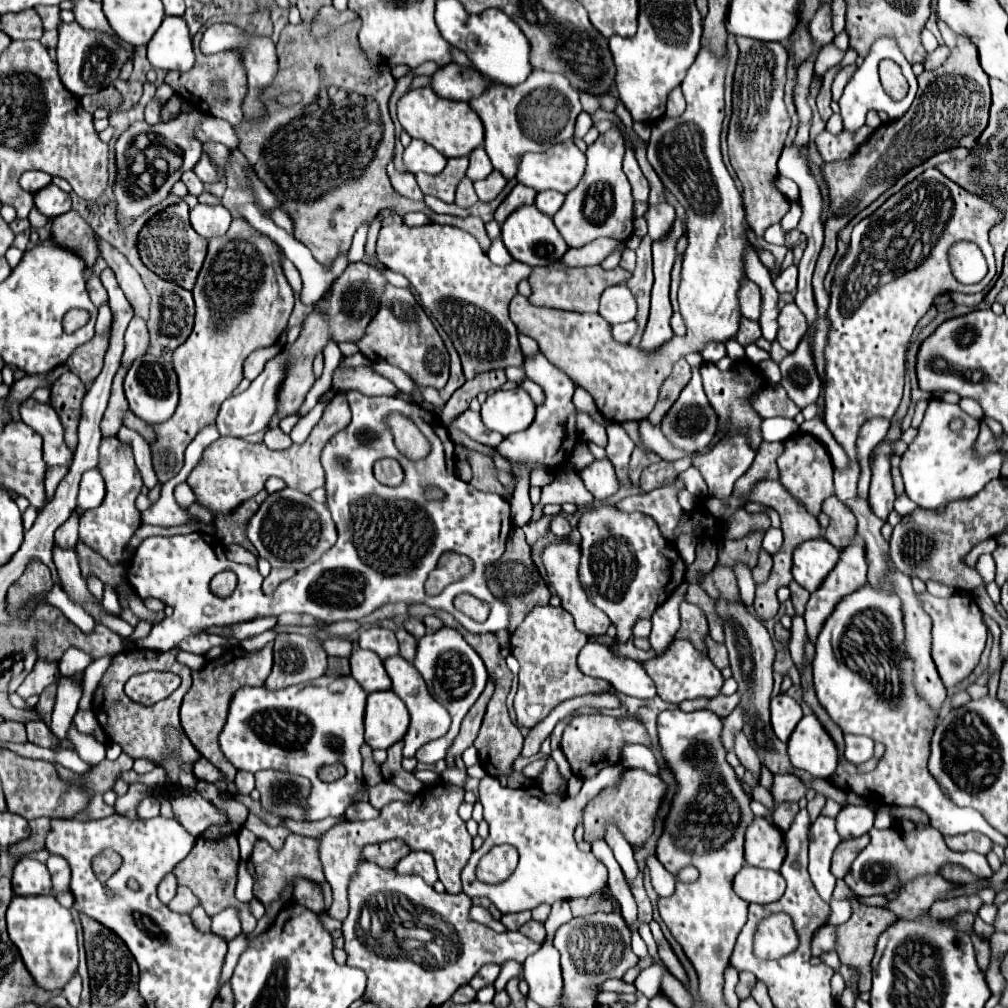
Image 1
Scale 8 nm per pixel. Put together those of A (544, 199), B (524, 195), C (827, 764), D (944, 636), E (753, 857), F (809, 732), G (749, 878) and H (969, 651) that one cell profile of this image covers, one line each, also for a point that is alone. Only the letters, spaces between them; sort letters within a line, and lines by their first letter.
A
B
C F
D H
E
G

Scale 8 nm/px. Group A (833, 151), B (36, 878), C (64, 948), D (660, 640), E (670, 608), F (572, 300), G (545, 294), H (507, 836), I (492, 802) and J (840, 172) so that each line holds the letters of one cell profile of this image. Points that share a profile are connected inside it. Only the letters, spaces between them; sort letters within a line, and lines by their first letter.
A
B
C
D E
F G
H I
J

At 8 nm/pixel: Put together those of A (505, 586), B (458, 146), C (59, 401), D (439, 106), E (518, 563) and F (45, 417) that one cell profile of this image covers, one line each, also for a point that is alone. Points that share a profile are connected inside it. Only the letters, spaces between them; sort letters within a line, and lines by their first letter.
A E
B D
C
F

